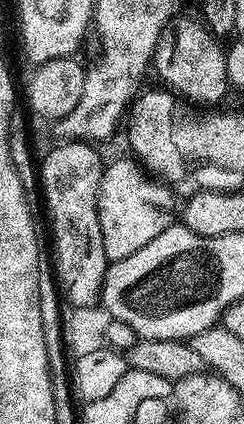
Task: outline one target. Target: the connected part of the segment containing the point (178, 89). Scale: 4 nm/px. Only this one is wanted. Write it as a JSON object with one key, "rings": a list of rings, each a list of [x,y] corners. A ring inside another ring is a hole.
{"rings":[[[173,18],[162,29],[158,37],[152,67],[160,74],[165,88],[181,100],[201,103],[204,109],[212,109],[228,95],[228,56],[225,48],[220,48],[221,40],[213,35],[199,18]]]}

